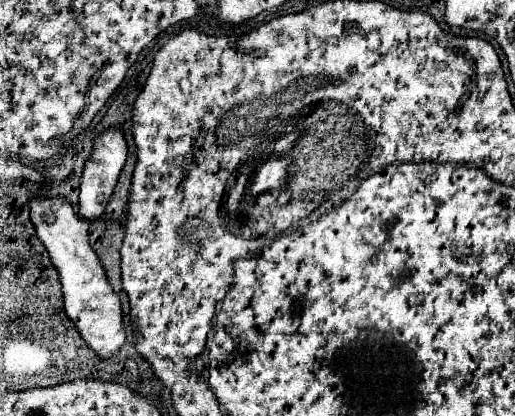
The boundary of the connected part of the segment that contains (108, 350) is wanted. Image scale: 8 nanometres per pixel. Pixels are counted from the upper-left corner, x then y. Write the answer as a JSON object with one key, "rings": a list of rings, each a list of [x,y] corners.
{"rings":[[[32,198],[30,200],[30,218],[36,228],[38,238],[46,246],[52,264],[56,266],[64,290],[64,310],[68,318],[76,324],[78,332],[86,340],[86,344],[108,358],[120,350],[124,344],[124,326],[122,326],[122,312],[120,312],[120,298],[112,292],[106,274],[98,262],[98,256],[88,244],[88,226],[90,222],[80,218],[74,206],[62,198]]]}

